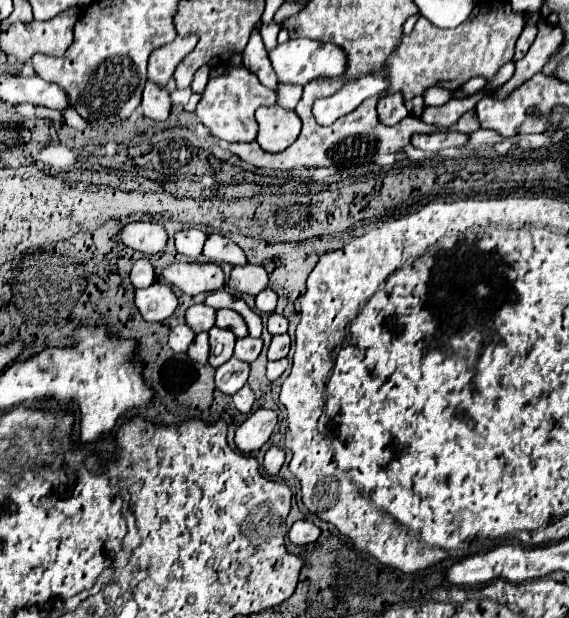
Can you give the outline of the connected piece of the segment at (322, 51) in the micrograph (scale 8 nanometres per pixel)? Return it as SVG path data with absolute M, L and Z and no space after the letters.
M296 38L296 40L288 40L284 44L278 44L274 50L268 52L268 58L270 58L270 64L272 64L278 80L284 84L304 86L306 82L320 78L320 76L336 78L346 68L346 54L342 48L338 48L334 44L320 44L310 38Z

